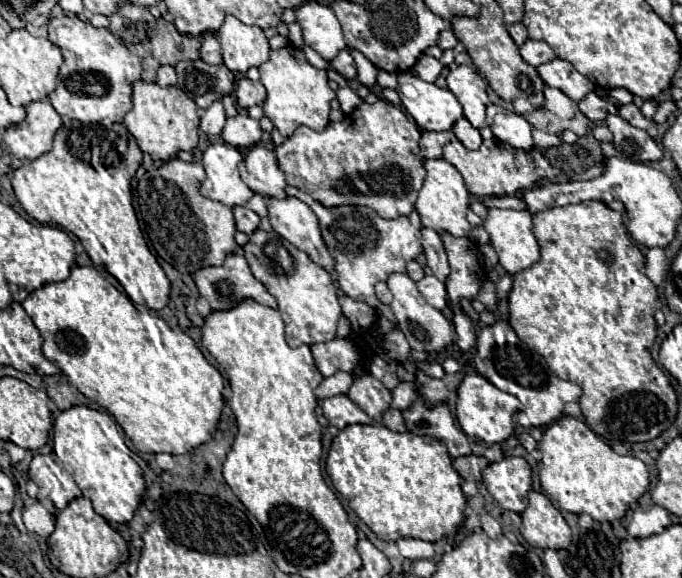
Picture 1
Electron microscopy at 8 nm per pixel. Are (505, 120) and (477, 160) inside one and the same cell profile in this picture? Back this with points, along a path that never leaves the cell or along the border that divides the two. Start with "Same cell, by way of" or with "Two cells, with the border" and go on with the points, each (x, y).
Two cells, with the border (494, 138), (508, 143), (511, 147), (515, 147), (515, 149), (528, 151), (535, 147)

